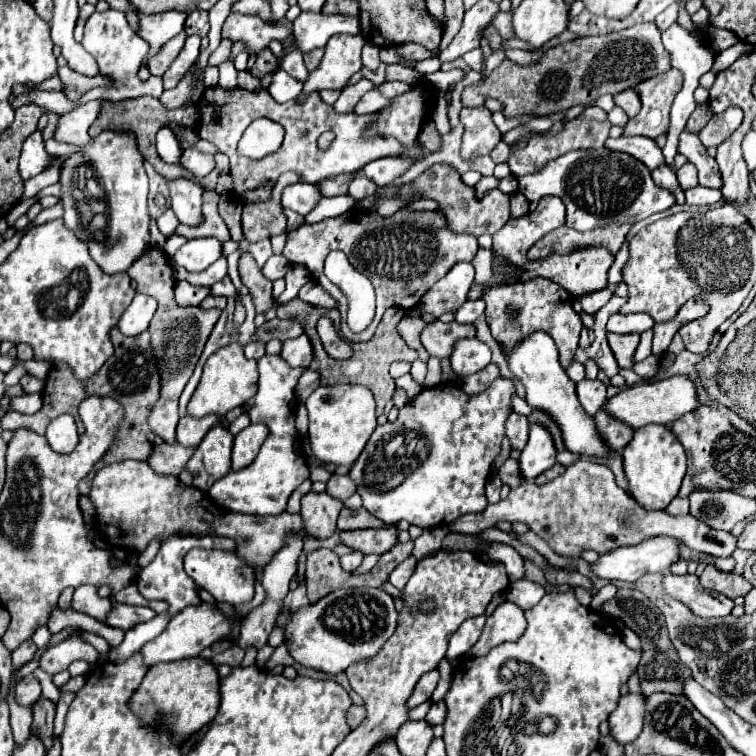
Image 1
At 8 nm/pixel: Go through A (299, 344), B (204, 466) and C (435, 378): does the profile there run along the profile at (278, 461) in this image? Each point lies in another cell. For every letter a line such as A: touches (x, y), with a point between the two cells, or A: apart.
A: touches (289, 364)
B: touches (217, 480)
C: apart

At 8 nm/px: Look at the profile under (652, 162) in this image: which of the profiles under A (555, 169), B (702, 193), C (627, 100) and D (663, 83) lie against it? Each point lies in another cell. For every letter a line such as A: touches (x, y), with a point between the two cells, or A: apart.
A: touches (629, 155)
B: apart
C: apart
D: touches (638, 135)

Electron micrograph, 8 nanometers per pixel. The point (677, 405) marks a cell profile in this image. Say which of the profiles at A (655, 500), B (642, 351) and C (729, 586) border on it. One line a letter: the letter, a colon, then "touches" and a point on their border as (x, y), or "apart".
A: touches (653, 423)
B: apart
C: apart

